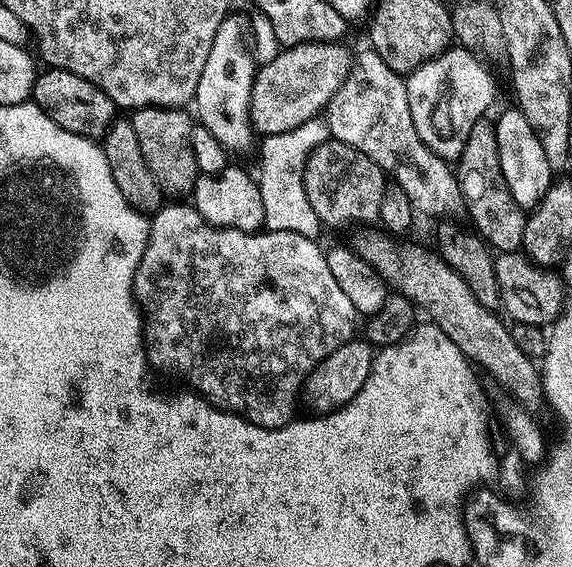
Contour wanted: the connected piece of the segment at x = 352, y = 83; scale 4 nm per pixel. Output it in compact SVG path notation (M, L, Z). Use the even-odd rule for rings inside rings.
M374 50L358 53L349 78L337 90L325 109L325 119L330 135L365 154L377 166L395 175L401 191L419 212L427 216L447 218L453 212L464 211L463 195L459 189L458 175L452 165L443 160L417 134L413 114L409 114L409 98L404 77L389 70Z

